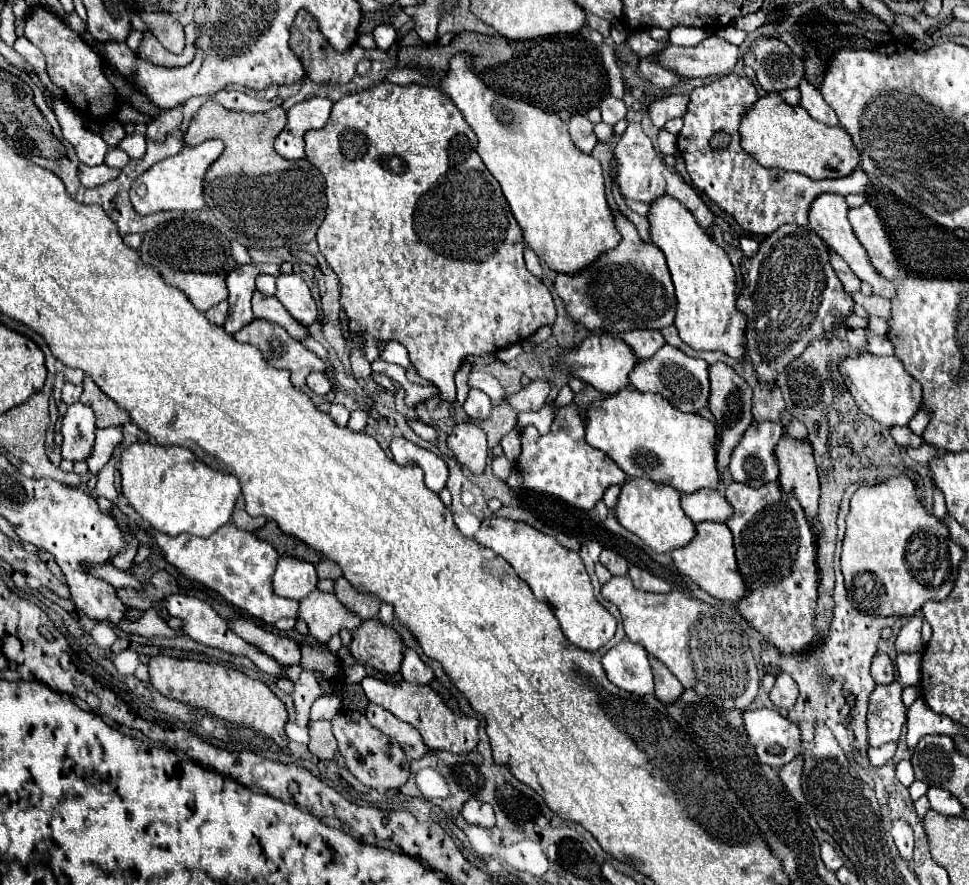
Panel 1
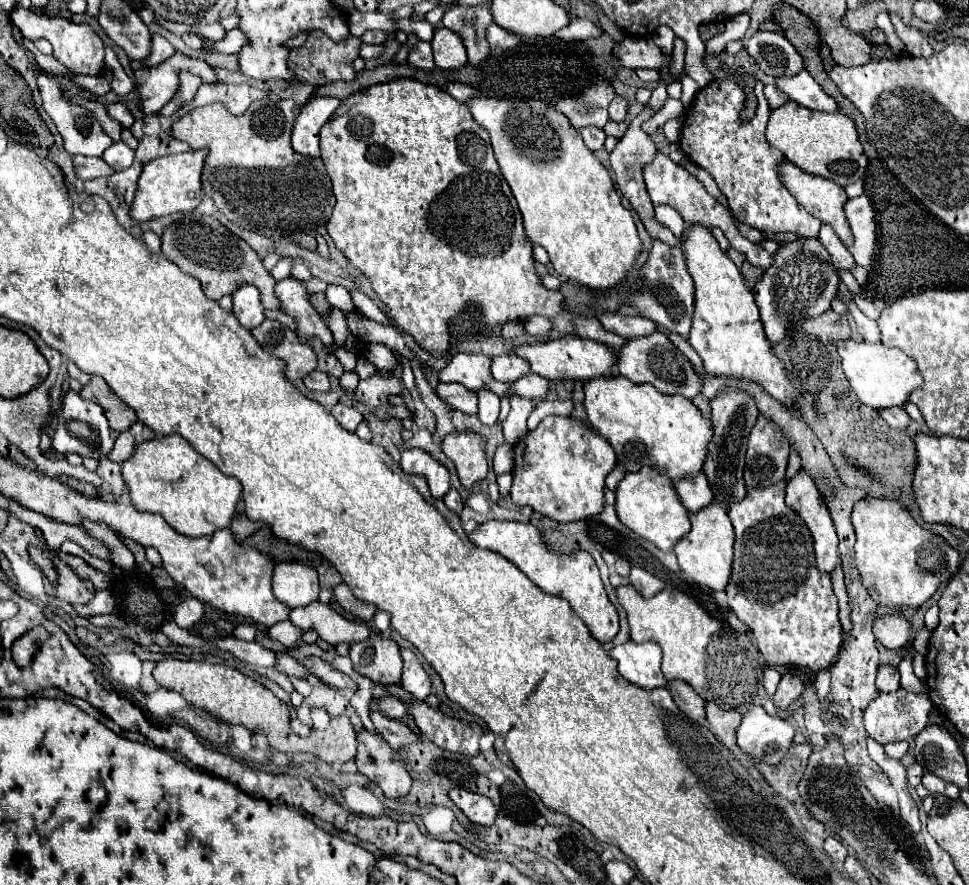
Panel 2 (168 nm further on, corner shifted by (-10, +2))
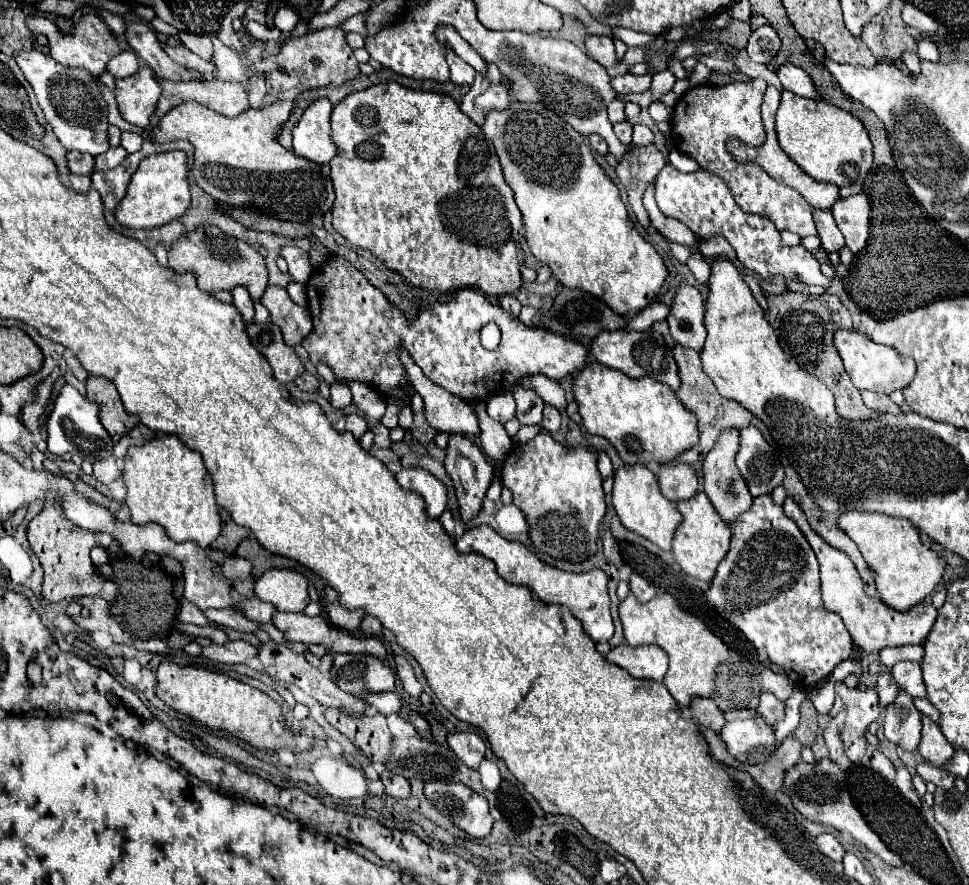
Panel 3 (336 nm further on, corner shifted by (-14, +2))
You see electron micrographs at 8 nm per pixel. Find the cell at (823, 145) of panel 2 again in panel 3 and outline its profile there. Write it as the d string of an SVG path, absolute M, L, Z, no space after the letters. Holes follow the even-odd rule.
M783 92L775 128L779 146L787 156L819 182L831 182L837 186L863 184L873 166L873 146L861 120L823 100L809 100Z

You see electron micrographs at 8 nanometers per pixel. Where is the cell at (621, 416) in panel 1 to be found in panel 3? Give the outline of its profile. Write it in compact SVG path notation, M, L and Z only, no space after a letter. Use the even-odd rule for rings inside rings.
M589 362L573 378L573 392L587 432L605 436L629 466L651 462L669 464L679 454L699 444L699 428L693 412L685 408L663 382L649 378L633 380L619 370Z

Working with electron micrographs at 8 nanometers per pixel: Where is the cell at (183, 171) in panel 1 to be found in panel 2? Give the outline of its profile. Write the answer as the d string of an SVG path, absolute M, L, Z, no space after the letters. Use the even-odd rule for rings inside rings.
M189 150L183 154L163 156L147 162L137 182L137 192L131 204L131 218L135 222L147 222L153 218L169 216L175 212L195 210L201 202L201 170L207 150Z

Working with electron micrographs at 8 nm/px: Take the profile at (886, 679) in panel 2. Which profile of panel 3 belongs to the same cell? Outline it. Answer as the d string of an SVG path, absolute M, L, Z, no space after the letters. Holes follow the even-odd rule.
M883 672L883 674L877 678L875 688L877 688L877 694L879 694L879 702L881 702L881 706L891 704L891 702L895 700L895 696L899 694L899 688L897 688L897 684L895 684L891 672Z

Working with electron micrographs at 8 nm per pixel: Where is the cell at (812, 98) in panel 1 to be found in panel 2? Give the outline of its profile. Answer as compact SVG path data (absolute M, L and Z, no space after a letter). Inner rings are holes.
M801 70L795 76L777 78L775 84L783 94L789 96L789 100L795 100L797 104L801 104L809 110L821 110L821 112L837 110L835 100L821 90L821 86L813 80L813 76L807 70Z

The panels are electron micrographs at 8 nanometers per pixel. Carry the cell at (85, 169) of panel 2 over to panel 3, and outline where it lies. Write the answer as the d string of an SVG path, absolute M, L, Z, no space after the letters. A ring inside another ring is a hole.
M69 152L67 154L67 162L69 162L69 170L73 174L93 174L95 172L95 158L91 154L81 154L81 152Z

